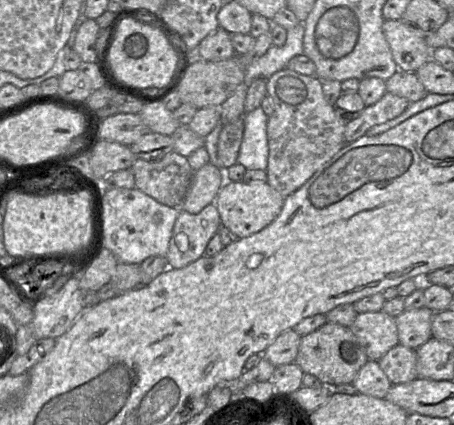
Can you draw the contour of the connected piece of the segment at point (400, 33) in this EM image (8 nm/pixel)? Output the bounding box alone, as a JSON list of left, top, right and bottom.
[382,19,432,72]

